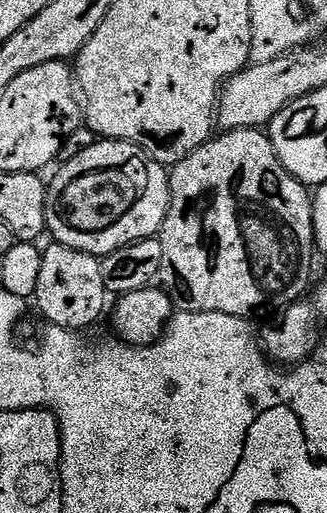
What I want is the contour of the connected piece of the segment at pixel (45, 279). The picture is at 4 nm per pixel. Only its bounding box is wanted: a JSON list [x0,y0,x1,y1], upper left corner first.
[34,243,109,331]

